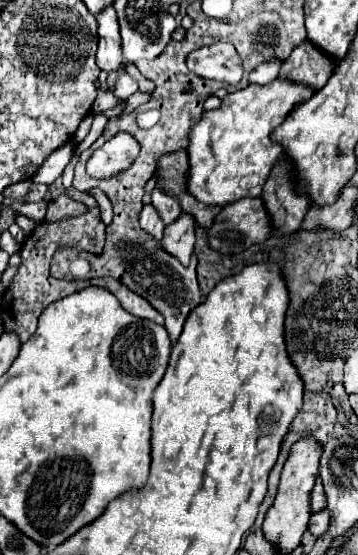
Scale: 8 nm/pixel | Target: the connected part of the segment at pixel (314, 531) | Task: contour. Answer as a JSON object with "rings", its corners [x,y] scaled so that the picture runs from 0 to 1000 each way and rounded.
{"rings":[[[899,919],[899,923],[888,923],[888,926],[872,926],[872,930],[866,930],[860,955],[866,955],[866,962],[872,962],[872,966],[894,966],[894,959],[911,959],[916,944],[922,944],[922,923]]]}

